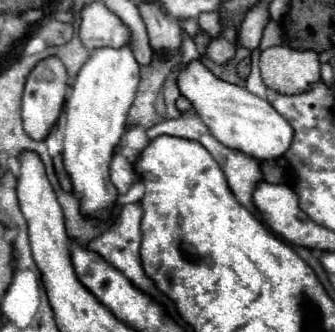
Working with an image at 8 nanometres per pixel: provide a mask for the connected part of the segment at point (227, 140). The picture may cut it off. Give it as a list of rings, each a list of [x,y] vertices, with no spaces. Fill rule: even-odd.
[[[192,60],[178,72],[176,78],[178,90],[184,98],[190,100],[194,112],[202,118],[208,130],[228,148],[240,150],[256,160],[280,158],[292,144],[294,130],[286,118],[282,118],[268,100],[250,94],[238,84],[216,78],[202,60]]]

